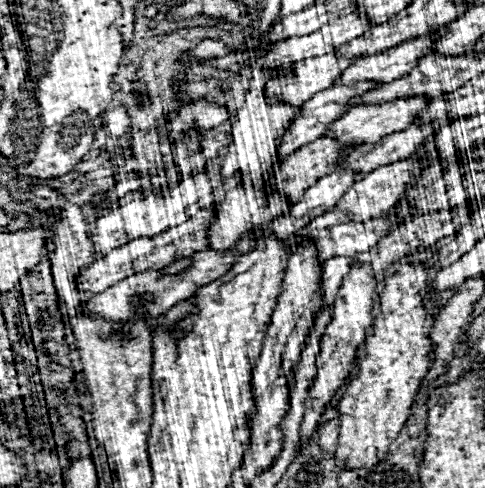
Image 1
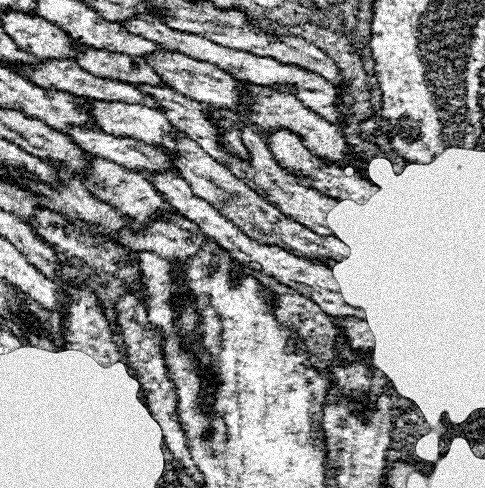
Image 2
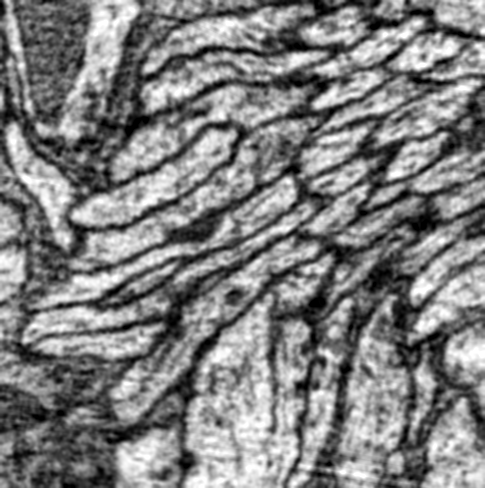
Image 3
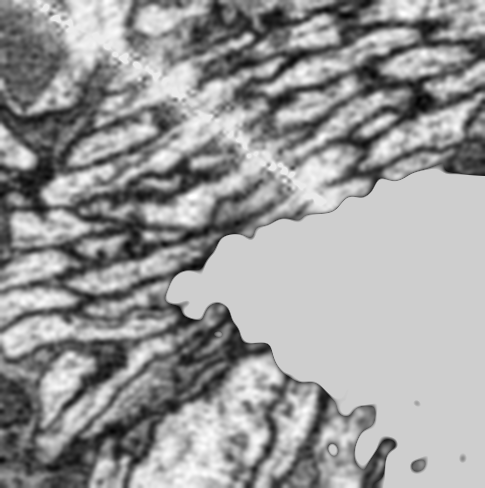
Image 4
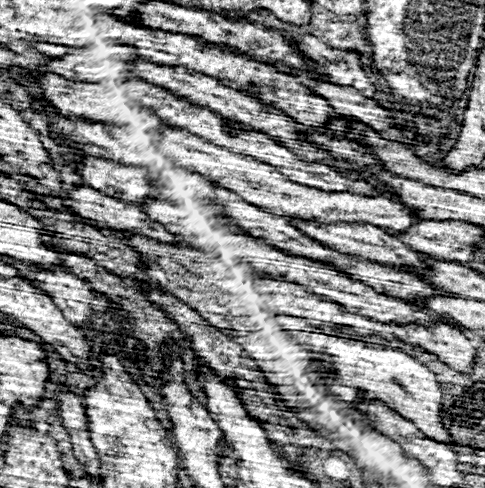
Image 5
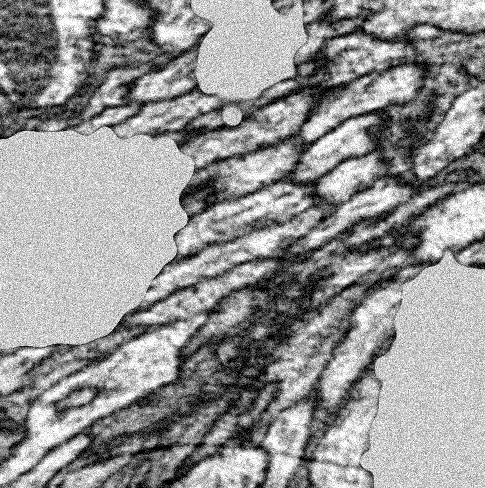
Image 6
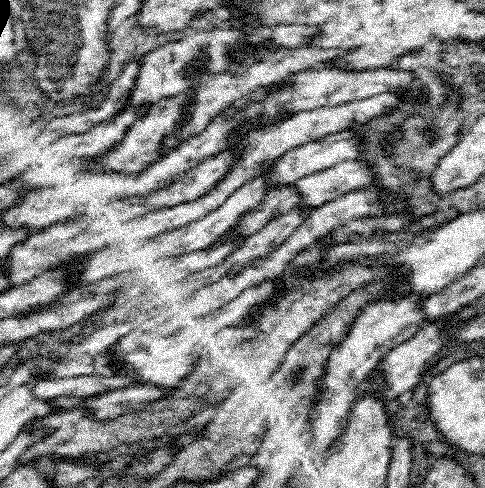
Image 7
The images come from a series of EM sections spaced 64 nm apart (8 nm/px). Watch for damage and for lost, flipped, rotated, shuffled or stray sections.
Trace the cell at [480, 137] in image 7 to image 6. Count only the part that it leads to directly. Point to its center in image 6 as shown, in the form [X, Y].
[463, 124]

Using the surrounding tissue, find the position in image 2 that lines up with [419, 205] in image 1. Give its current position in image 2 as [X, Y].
[62, 199]

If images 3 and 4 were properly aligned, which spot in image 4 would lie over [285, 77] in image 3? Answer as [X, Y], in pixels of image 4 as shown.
[276, 82]

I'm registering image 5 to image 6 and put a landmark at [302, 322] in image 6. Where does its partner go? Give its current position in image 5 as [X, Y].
[189, 325]

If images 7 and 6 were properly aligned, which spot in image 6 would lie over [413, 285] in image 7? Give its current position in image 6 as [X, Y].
[403, 267]

